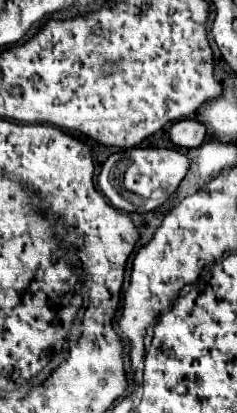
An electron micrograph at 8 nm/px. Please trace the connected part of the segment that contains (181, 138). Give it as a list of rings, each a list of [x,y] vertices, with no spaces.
[[[179,120],[169,132],[169,140],[177,148],[197,148],[205,138],[205,126],[197,120]]]

